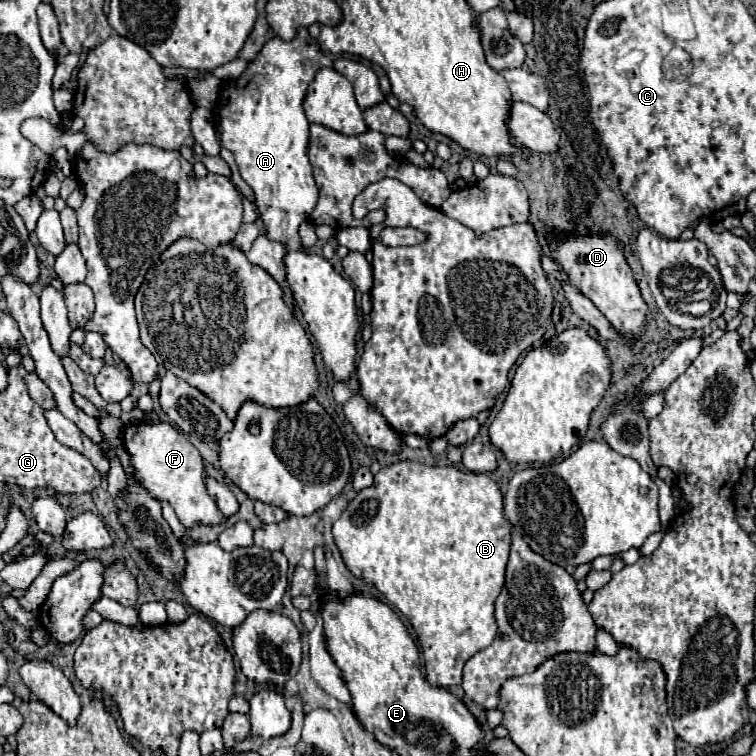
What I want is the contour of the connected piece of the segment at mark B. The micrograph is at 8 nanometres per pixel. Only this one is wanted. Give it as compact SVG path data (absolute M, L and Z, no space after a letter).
M401 460L395 462L387 468L381 468L375 474L375 484L361 490L345 508L345 512L341 514L341 518L333 524L333 538L335 544L343 556L345 566L349 568L349 572L361 580L365 580L369 586L375 586L413 626L419 644L423 648L423 656L425 656L425 670L427 670L427 680L433 686L457 686L461 684L461 672L463 672L463 664L479 650L487 648L497 632L495 626L495 598L499 596L503 584L505 584L505 566L509 560L509 548L511 548L511 524L507 522L507 518L503 516L503 496L501 490L497 488L497 484L487 476L487 474L475 474L475 472L461 472L455 466L427 466L421 462L411 462L411 460Z

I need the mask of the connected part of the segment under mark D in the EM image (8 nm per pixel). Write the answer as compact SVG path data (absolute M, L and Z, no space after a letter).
M575 236L563 242L553 240L551 252L557 264L565 270L569 282L581 290L603 314L605 318L625 336L635 336L643 330L647 304L641 298L641 292L633 280L633 274L621 254L619 242L611 236Z

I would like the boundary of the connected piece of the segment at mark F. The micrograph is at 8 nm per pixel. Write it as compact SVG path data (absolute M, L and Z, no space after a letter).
M139 424L131 434L123 438L123 446L131 454L135 462L135 470L139 470L139 478L143 478L143 486L155 494L155 498L169 502L179 518L179 522L187 528L195 528L201 524L217 526L223 522L223 514L211 500L203 480L203 462L197 448L171 424Z

